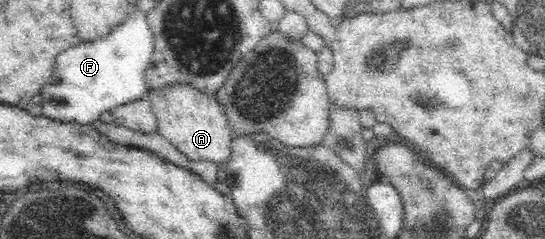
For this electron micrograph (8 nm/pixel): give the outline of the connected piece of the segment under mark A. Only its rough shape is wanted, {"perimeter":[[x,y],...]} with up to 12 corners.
{"perimeter":[[147,94],[163,138],[189,162],[227,164],[232,134],[214,95]]}

